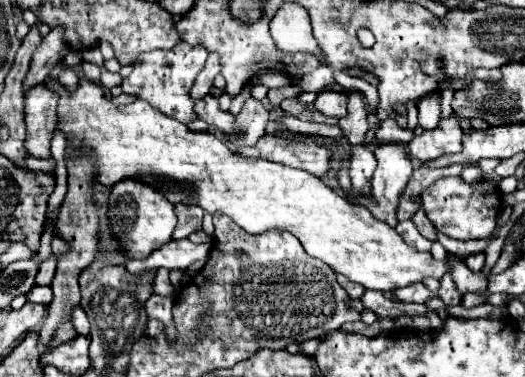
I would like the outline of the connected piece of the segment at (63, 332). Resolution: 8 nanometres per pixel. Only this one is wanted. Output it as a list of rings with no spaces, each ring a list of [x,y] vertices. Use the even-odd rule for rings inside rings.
[[[67,322],[65,326],[57,328],[57,334],[55,334],[55,338],[53,338],[51,348],[53,348],[53,346],[57,346],[57,344],[61,344],[61,342],[69,342],[69,340],[73,340],[75,336],[77,336],[77,332],[75,332],[73,324],[71,324],[71,322]]]

